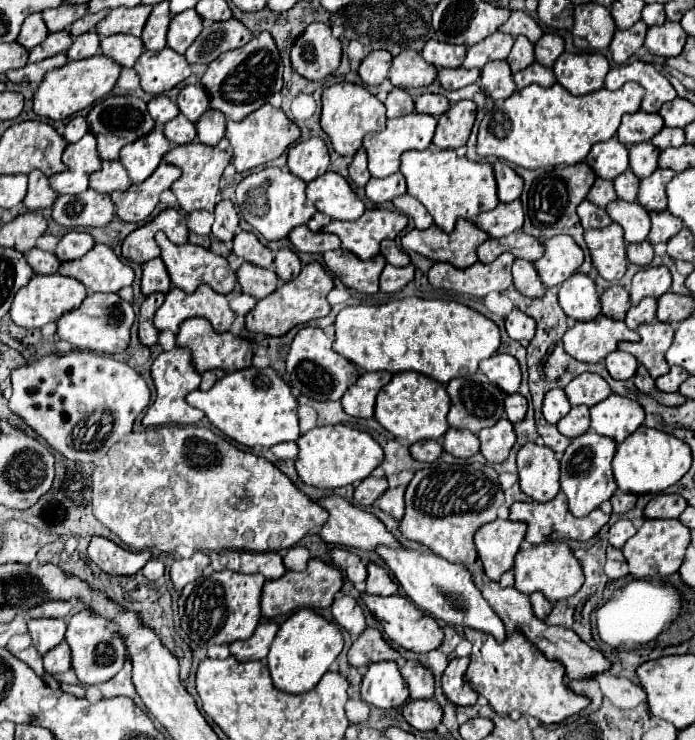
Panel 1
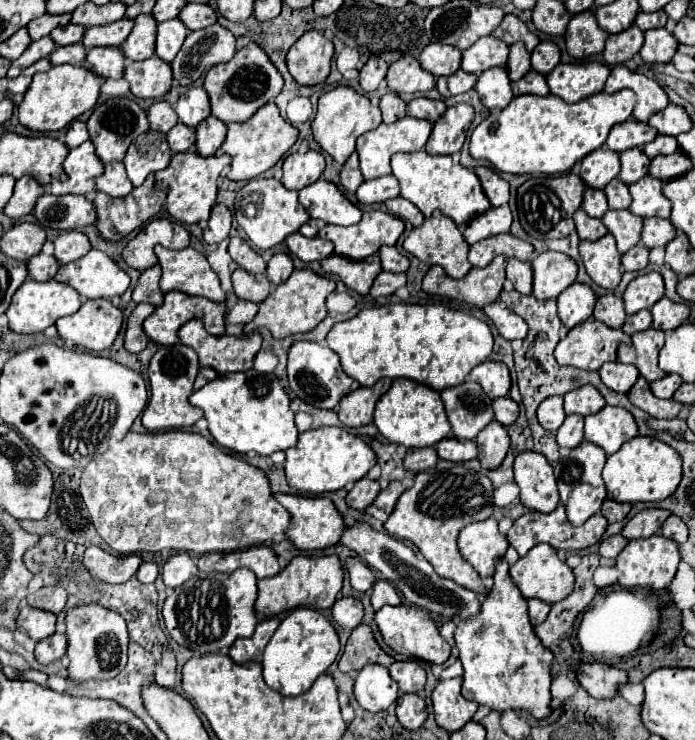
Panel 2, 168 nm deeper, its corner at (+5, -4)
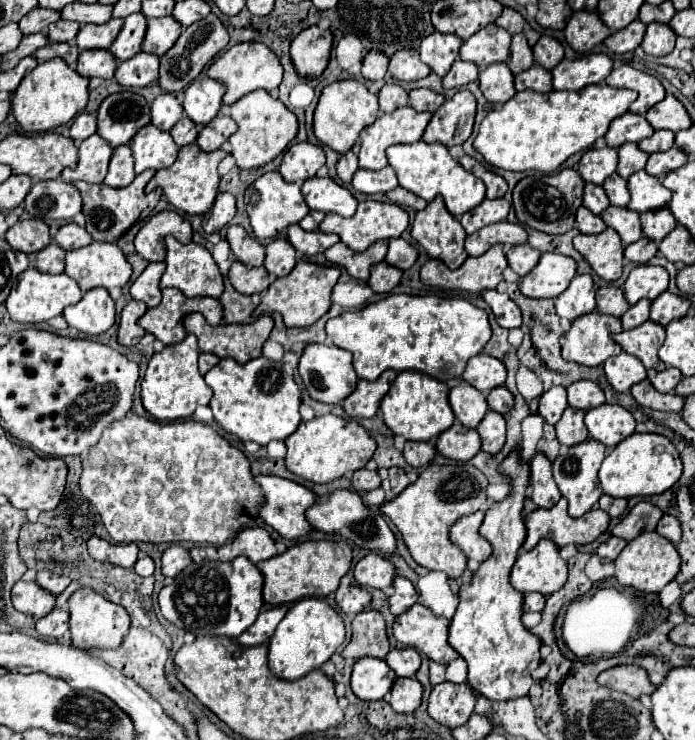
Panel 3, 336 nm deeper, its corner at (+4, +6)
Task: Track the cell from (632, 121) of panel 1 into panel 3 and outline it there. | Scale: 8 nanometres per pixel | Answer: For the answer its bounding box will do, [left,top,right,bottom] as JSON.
[604,113,654,149]

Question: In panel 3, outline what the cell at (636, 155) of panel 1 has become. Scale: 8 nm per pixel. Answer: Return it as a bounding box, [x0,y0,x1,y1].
[616,143,648,179]

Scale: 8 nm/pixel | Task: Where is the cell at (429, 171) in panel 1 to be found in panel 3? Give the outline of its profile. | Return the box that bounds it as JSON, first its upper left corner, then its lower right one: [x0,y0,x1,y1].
[386,141,486,217]

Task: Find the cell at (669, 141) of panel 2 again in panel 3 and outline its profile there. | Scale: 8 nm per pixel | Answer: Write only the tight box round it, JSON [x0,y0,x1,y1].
[638,131,674,153]

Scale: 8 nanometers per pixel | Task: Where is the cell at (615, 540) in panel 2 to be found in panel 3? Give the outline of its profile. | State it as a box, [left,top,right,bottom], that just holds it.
[596,535,626,561]

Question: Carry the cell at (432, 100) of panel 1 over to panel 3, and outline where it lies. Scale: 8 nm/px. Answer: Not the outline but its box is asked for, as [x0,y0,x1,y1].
[410,89,444,113]

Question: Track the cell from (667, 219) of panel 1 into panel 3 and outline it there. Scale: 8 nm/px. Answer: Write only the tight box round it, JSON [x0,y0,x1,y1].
[640,207,676,241]

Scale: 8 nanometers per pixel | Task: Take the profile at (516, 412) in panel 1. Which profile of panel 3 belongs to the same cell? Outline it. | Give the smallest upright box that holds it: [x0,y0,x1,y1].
[488,387,514,415]

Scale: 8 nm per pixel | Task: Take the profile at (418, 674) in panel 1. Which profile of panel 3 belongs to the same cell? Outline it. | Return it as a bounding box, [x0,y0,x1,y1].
[386,649,420,677]

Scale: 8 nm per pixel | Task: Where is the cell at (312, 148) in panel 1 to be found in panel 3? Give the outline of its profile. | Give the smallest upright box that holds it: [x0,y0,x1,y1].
[278,143,326,183]

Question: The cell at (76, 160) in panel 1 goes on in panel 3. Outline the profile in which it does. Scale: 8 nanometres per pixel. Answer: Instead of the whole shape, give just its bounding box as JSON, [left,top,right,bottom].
[62,133,114,183]

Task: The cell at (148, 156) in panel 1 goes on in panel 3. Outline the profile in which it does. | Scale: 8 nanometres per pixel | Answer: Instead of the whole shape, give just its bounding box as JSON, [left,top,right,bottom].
[130,125,178,173]

